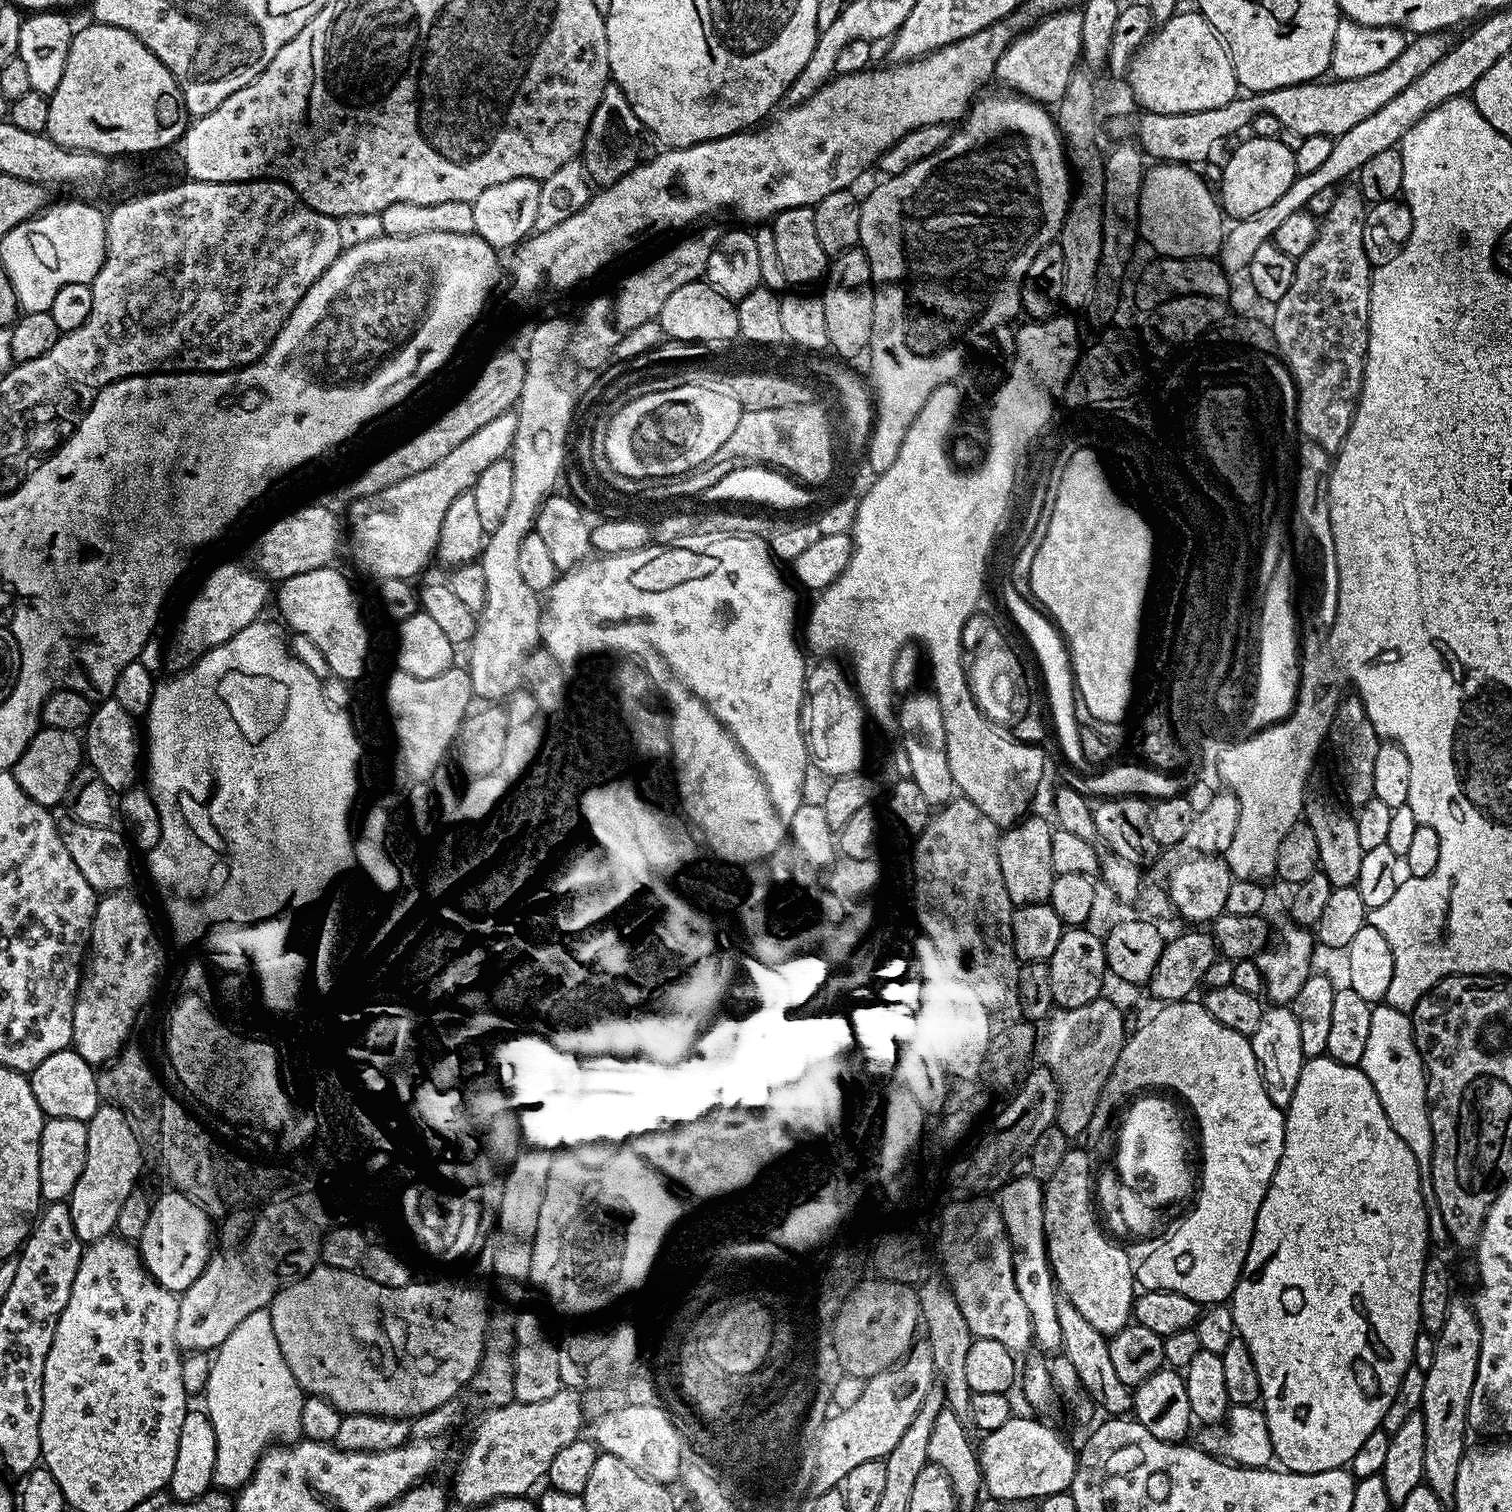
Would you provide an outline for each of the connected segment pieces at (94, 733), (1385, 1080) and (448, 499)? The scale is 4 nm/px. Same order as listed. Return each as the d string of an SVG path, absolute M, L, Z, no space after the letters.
M109 698L95 705L92 717L89 718L86 727L82 732L82 747L87 763L94 770L98 770L98 775L102 777L102 782L114 794L127 792L130 788L137 787L136 775L142 772L142 732L136 729L137 717L130 715L115 698Z
M1387 1002L1373 1007L1372 1037L1362 1067L1374 1090L1378 1090L1378 1098L1390 1118L1390 1126L1394 1126L1394 1134L1410 1146L1421 1169L1431 1169L1435 1144L1428 1113L1428 1073L1424 1067L1424 1054L1416 1043L1416 1027L1412 1025L1409 1013L1393 1008Z
M504 412L494 420L482 426L478 434L472 434L455 450L450 450L442 462L430 466L430 470L422 470L422 474L414 474L406 478L406 482L398 482L398 486L390 486L390 490L382 490L373 496L364 496L361 500L352 500L352 524L350 520L350 544L356 547L356 560L380 580L402 578L412 580L436 556L436 547L442 534L442 524L446 518L446 510L450 504L464 492L475 488L478 478L491 464L505 459L512 451L512 443L516 441L516 412Z

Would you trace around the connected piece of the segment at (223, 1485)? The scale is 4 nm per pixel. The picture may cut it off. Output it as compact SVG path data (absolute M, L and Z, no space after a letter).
M268 1308L254 1310L254 1314L238 1322L238 1326L234 1326L234 1331L226 1337L226 1342L215 1349L211 1362L210 1374L202 1393L202 1408L210 1418L210 1426L214 1428L214 1442L218 1446L212 1482L220 1490L239 1490L248 1483L252 1470L258 1466L269 1448L287 1446L301 1439L302 1402L306 1394L298 1386L294 1374L290 1374L286 1358L282 1358L282 1346L278 1346L272 1314Z

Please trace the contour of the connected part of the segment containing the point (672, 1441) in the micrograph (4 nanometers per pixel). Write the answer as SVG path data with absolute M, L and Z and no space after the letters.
M659 1403L648 1406L627 1404L622 1406L622 1410L614 1410L597 1417L593 1424L596 1425L593 1426L590 1436L601 1453L622 1458L626 1466L638 1470L638 1474L656 1484L672 1486L675 1480L677 1483L681 1479L682 1469L686 1464L686 1444L675 1428L675 1422Z

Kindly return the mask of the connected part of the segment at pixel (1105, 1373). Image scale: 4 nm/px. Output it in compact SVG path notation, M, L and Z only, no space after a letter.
M1059 1295L1056 1304L1056 1315L1060 1323L1062 1338L1064 1340L1063 1353L1067 1363L1076 1370L1083 1391L1110 1416L1124 1416L1132 1410L1132 1392L1131 1389L1119 1381L1118 1374L1114 1371L1114 1365L1111 1363L1109 1339L1091 1326L1090 1322L1079 1313L1078 1308L1074 1306L1065 1296Z

